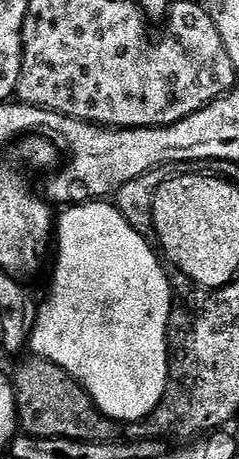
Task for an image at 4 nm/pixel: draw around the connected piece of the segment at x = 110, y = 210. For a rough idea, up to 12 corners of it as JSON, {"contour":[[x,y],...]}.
{"contour":[[107,201],[58,216],[29,351],[120,425],[167,388],[172,280]]}

